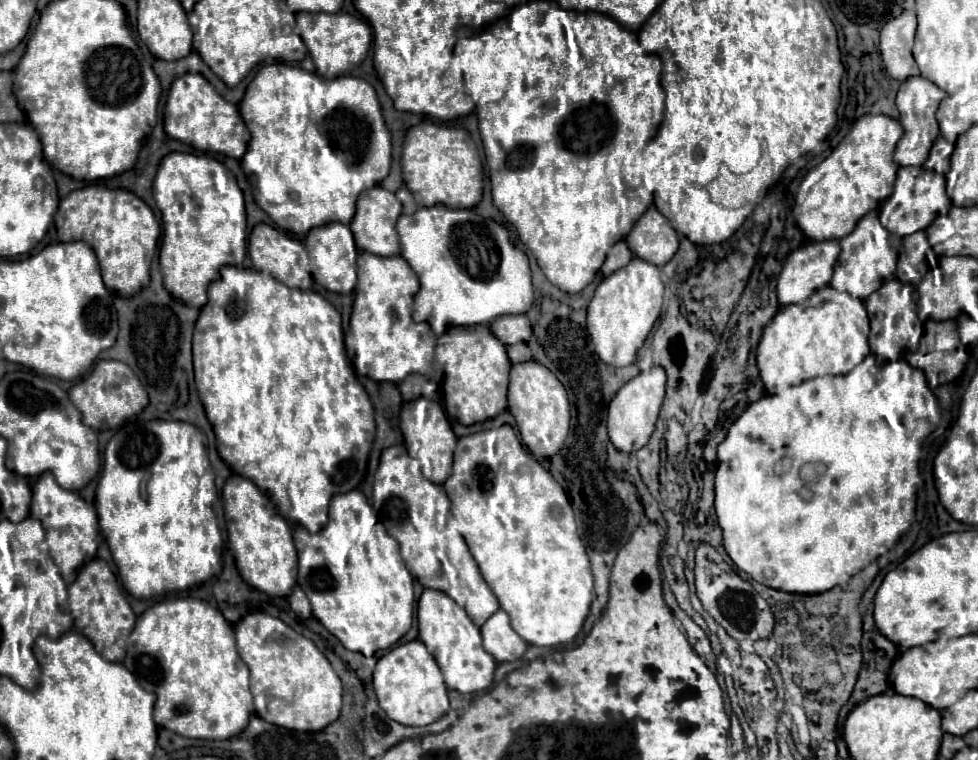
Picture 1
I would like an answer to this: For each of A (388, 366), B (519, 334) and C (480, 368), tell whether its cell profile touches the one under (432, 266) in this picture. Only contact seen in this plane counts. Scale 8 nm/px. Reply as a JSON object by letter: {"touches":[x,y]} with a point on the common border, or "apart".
{"A":{"touches":[414,295]},"B":{"touches":[505,314]},"C":{"touches":[463,325]}}

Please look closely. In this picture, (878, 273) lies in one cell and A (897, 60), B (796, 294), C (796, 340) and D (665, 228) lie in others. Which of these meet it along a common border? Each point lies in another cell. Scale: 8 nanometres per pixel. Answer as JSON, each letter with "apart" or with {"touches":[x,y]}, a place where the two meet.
{"A":"apart","B":{"touches":[834,262]},"C":{"touches":[845,292]},"D":"apart"}

